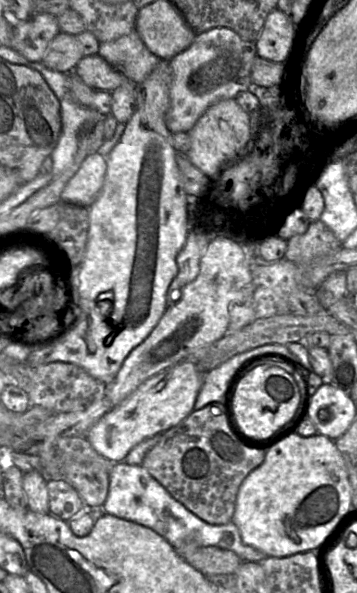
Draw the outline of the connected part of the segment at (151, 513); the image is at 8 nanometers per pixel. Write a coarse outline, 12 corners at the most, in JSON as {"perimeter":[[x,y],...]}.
{"perimeter":[[112,463],[105,513],[147,527],[176,550],[214,546],[268,556],[232,521],[205,522],[142,466]]}

